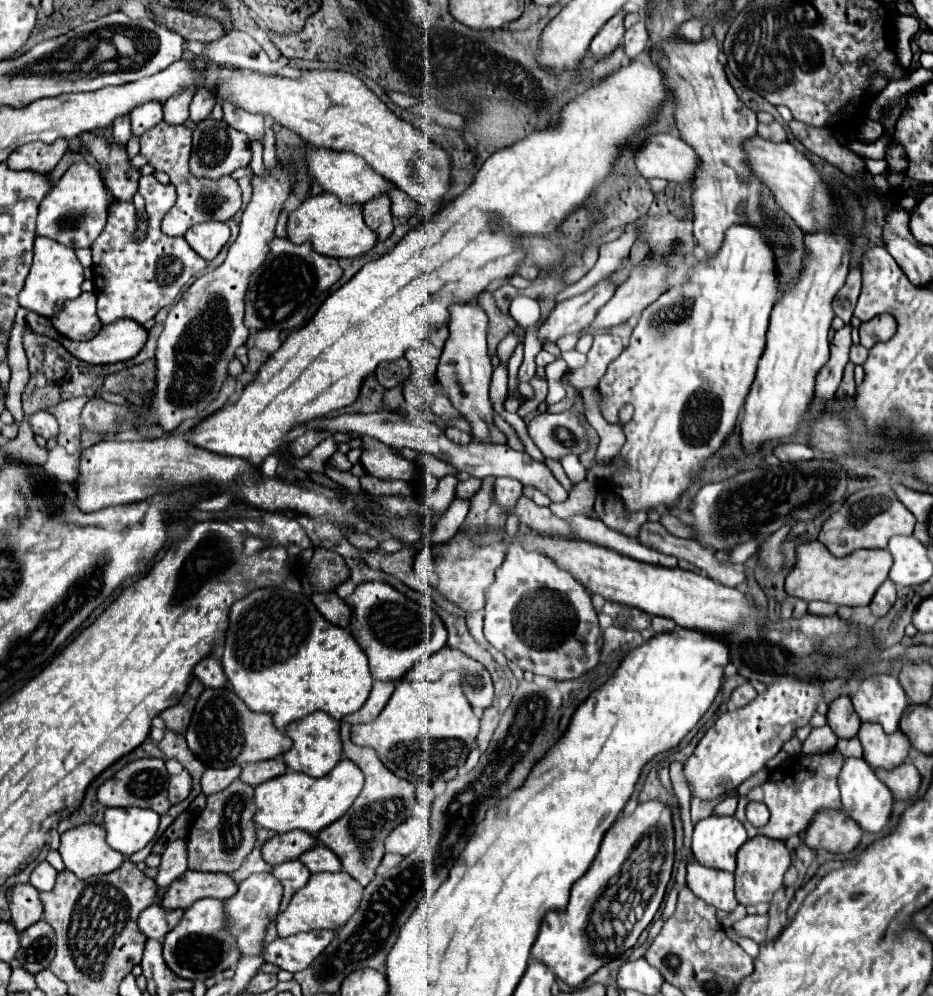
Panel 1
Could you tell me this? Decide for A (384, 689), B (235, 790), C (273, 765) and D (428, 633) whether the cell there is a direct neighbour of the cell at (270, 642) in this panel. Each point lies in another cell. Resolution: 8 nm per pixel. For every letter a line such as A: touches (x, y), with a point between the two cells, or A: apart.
A: touches (363, 705)
B: apart
C: apart
D: touches (362, 651)

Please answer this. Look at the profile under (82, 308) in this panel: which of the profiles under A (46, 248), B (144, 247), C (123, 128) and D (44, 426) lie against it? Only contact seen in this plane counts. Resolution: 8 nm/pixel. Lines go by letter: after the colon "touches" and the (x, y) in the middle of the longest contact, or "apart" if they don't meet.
A: touches (65, 305)
B: touches (96, 309)
C: apart
D: apart

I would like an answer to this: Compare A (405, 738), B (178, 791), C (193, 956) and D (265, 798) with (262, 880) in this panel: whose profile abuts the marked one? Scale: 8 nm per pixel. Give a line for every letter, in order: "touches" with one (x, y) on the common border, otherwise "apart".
A: apart
B: apart
C: touches (230, 930)
D: apart

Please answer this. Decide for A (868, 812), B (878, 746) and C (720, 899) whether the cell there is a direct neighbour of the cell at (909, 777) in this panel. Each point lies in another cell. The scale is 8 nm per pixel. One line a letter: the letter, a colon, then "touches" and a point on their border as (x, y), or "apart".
A: touches (884, 785)
B: touches (893, 767)
C: apart

